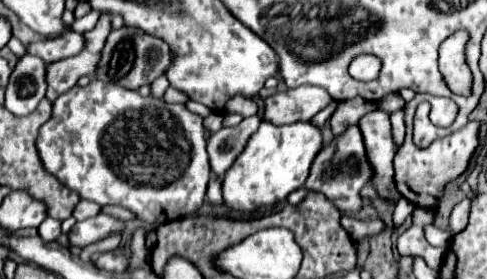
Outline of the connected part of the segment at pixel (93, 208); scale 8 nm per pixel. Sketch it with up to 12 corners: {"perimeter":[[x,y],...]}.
{"perimeter":[[81,199],[75,205],[77,221],[99,215],[101,205]]}

